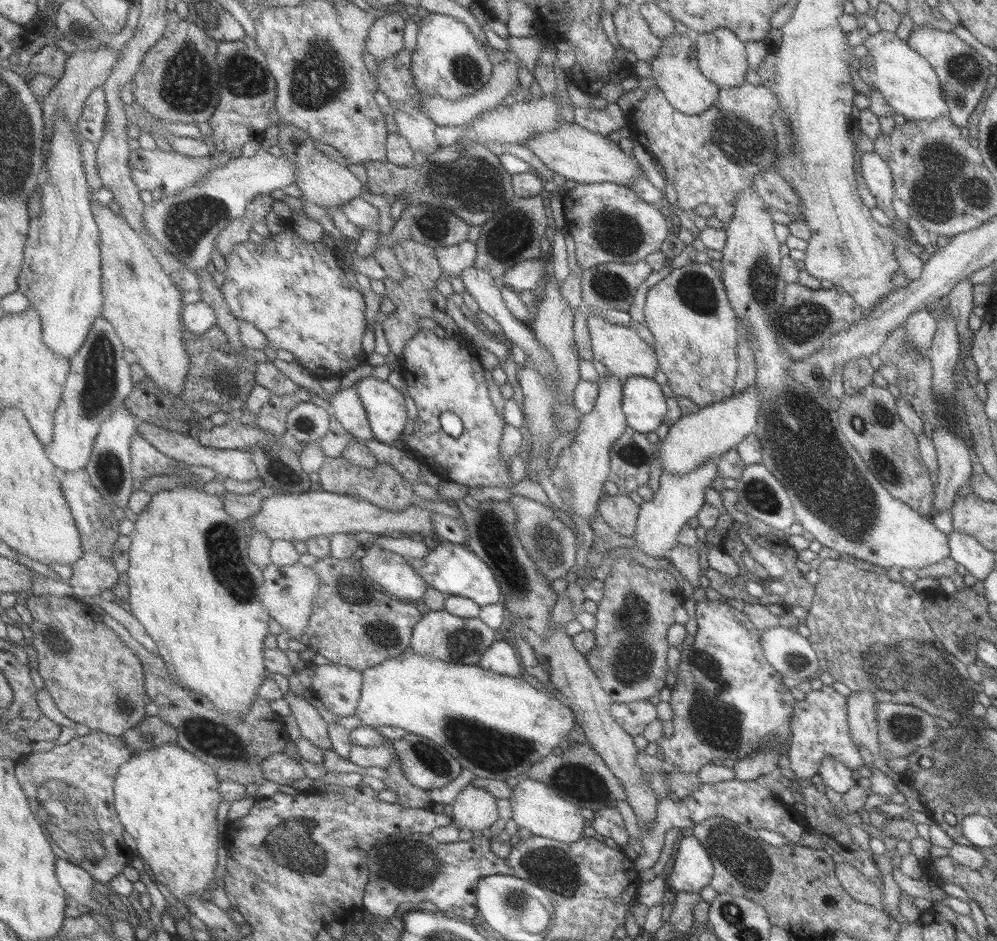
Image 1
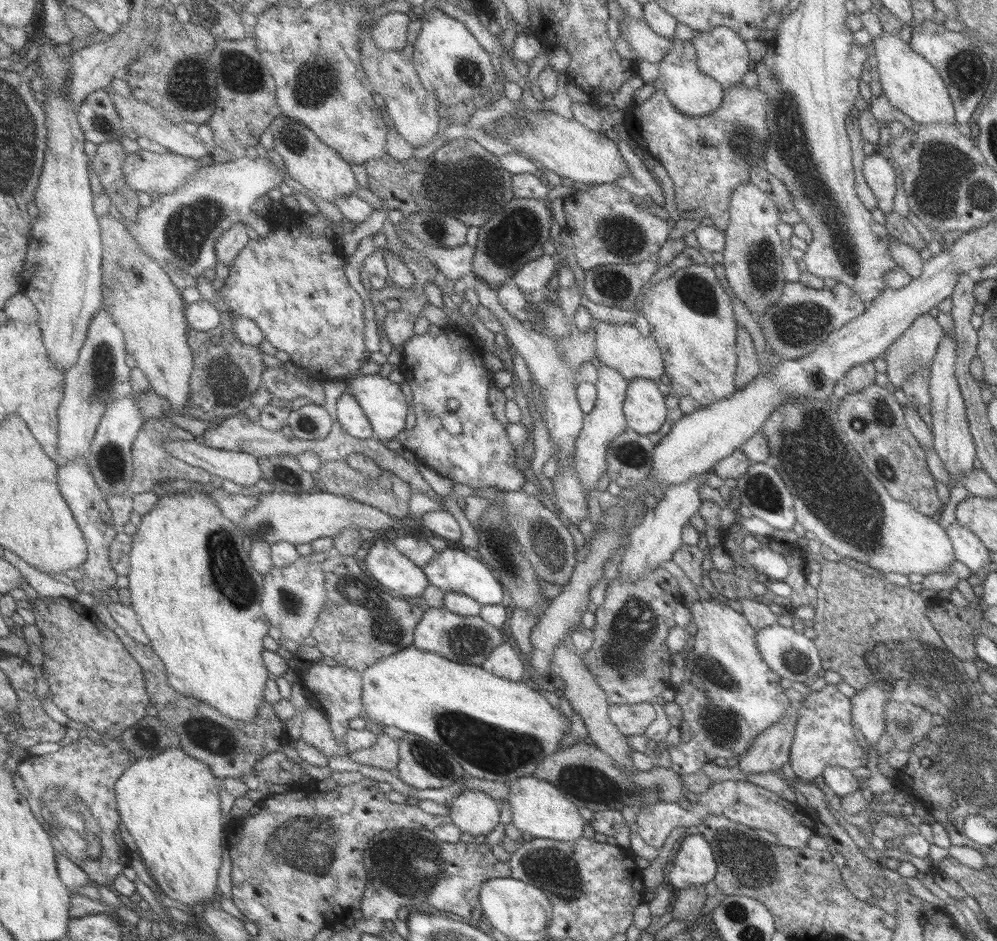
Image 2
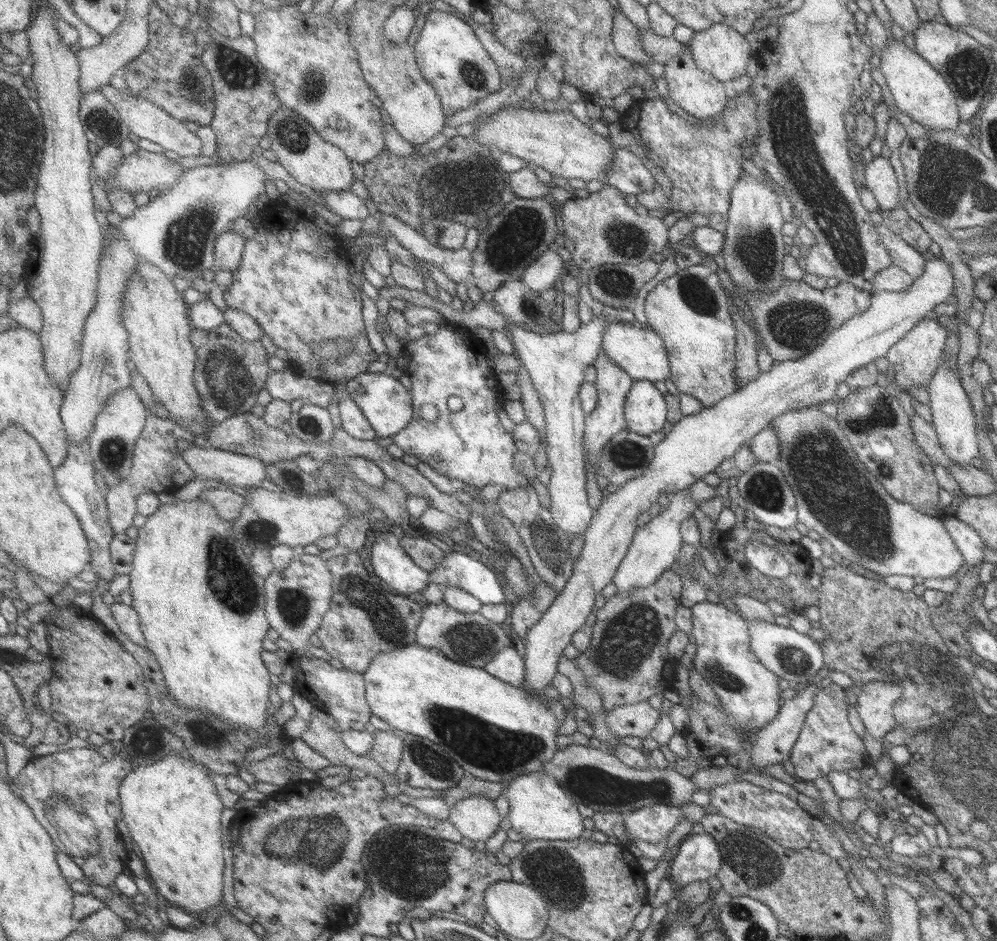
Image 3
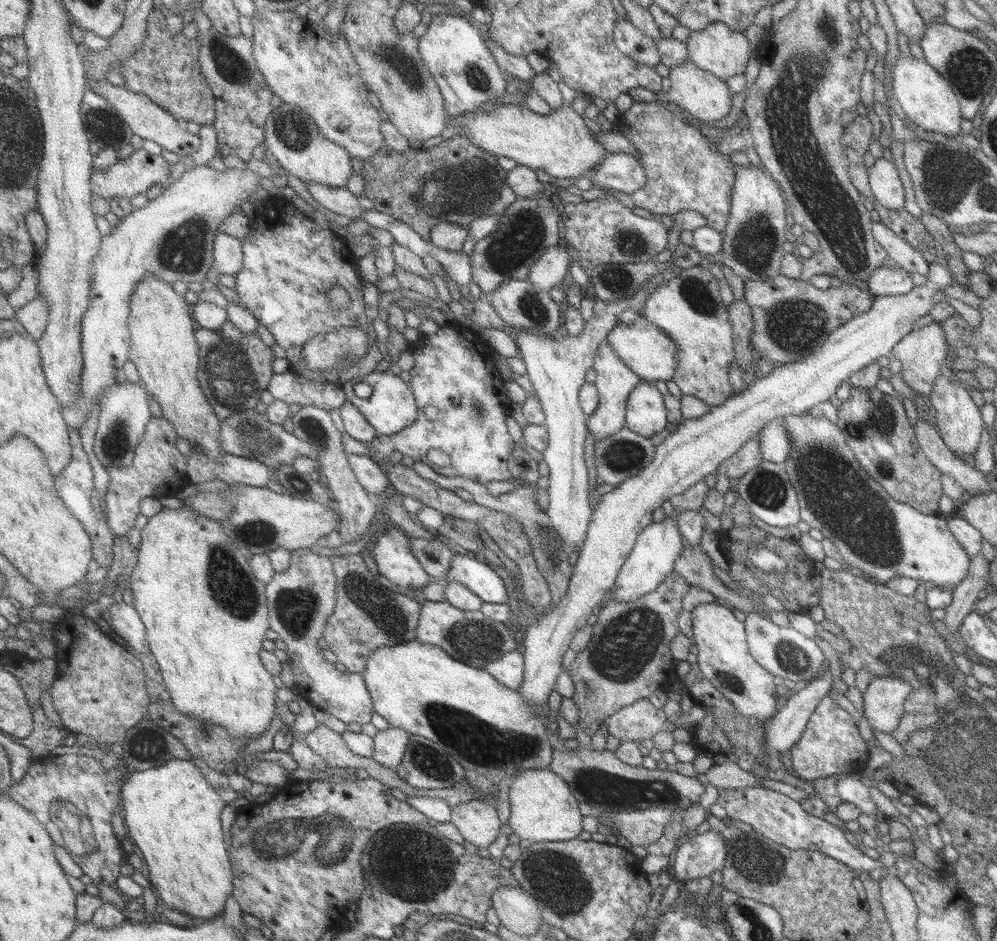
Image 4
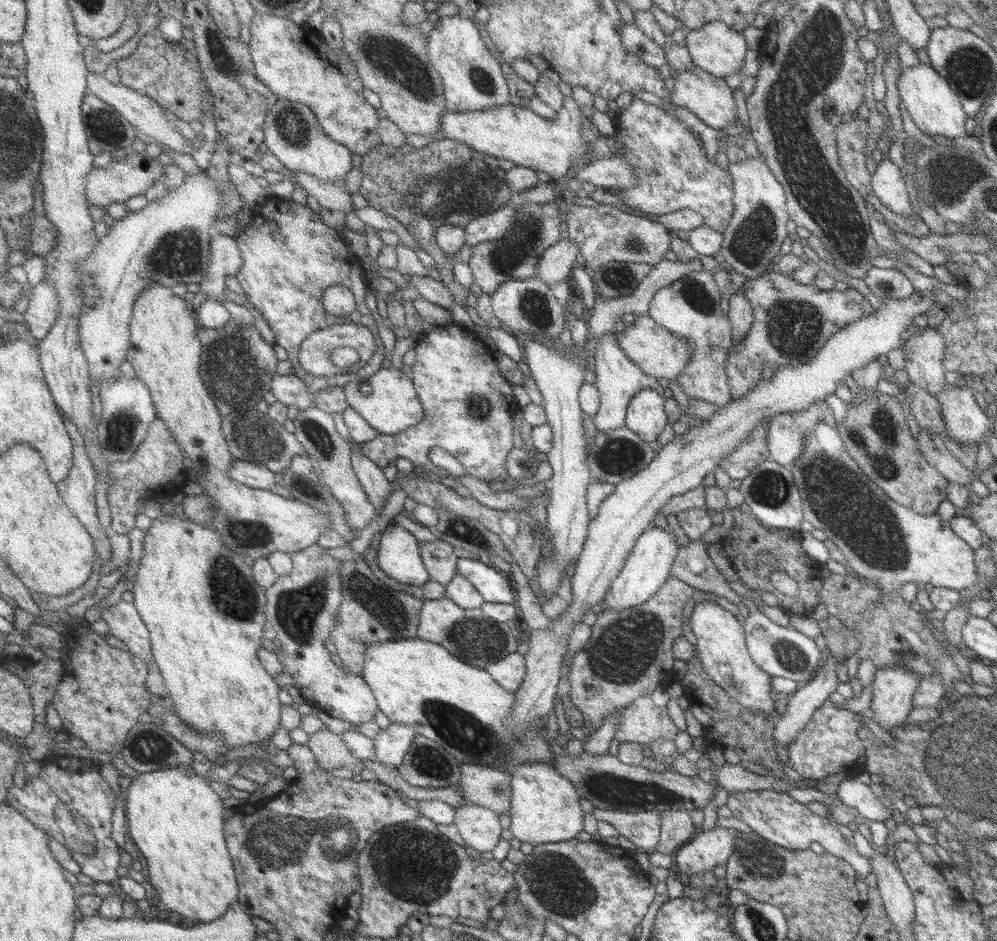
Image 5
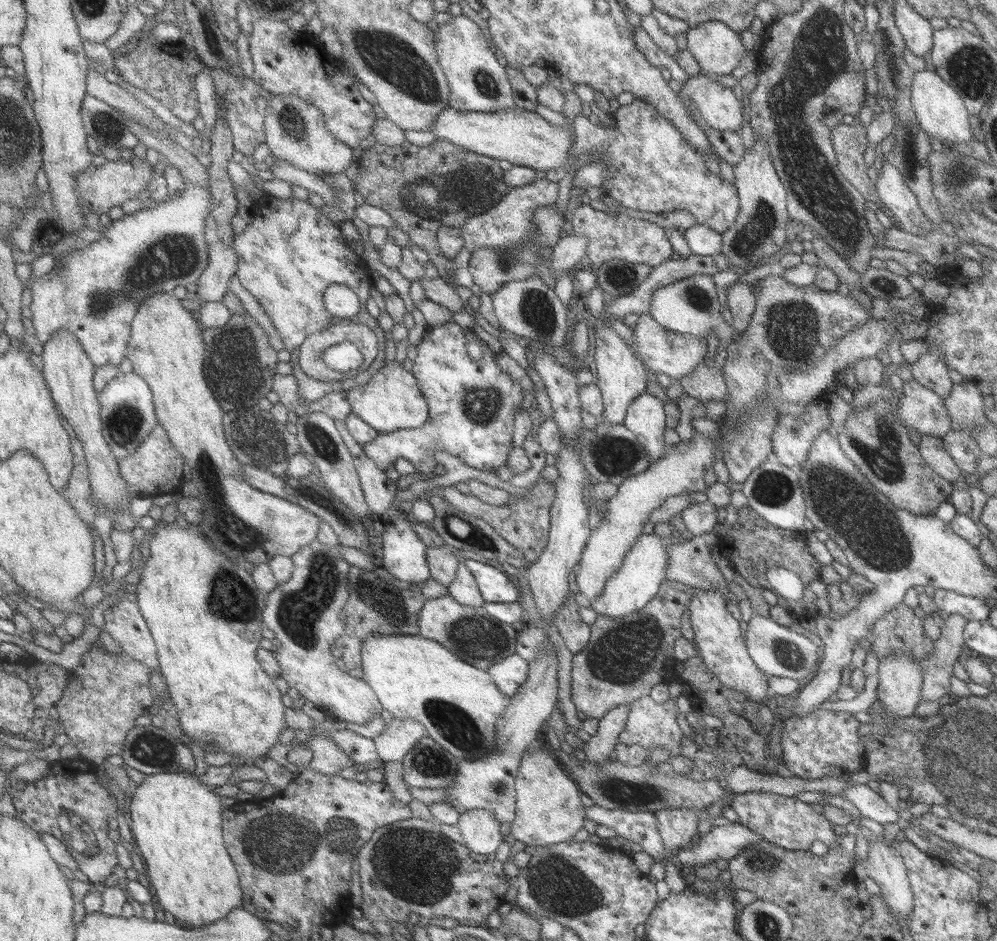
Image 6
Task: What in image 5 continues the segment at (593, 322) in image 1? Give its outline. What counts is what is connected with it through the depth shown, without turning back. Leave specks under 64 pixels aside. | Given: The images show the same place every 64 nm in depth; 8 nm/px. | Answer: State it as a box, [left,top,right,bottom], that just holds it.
[615,315,691,380]

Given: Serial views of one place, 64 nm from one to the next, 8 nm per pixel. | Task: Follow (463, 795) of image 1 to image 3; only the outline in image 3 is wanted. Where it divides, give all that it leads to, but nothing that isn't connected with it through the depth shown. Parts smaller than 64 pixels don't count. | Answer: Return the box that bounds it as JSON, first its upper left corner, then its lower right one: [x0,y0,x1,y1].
[448,796,499,845]

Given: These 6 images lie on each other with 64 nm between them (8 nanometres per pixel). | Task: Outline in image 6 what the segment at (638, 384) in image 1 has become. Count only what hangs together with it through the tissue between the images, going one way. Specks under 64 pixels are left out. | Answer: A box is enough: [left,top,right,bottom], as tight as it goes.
[622,392,667,464]

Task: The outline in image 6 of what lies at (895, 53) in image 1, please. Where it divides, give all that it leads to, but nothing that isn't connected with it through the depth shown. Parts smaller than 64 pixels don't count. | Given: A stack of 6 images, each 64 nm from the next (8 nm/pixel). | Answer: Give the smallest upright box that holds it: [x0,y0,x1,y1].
[910,71,978,146]

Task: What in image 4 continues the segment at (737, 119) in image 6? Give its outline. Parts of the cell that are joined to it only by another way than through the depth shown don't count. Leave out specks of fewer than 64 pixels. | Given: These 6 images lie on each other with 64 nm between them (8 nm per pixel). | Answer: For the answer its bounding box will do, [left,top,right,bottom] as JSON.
[663,58,731,126]

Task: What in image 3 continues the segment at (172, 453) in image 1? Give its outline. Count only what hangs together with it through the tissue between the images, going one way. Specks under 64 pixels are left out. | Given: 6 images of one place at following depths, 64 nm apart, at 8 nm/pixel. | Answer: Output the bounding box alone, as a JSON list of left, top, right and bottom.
[180,443,268,488]

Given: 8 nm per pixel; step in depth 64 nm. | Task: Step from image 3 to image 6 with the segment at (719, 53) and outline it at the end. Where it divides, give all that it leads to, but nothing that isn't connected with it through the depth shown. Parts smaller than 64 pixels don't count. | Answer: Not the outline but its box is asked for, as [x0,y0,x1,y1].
[685,21,744,74]

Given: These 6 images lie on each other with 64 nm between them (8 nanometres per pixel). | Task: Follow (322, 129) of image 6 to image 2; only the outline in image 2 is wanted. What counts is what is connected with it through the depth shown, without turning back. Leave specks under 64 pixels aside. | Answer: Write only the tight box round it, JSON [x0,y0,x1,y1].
[269,113,358,202]

